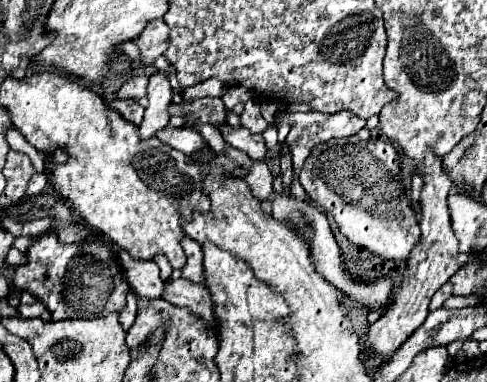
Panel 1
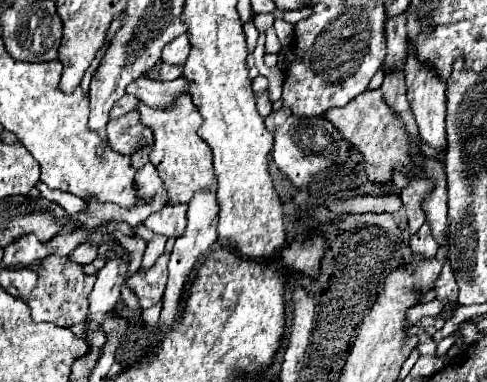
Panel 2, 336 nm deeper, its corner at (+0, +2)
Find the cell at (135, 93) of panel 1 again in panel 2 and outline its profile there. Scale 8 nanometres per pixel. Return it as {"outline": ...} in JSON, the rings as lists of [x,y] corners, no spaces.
{"outline":[[[162,64],[160,66],[160,80],[166,82],[166,80],[176,80],[182,76],[182,70],[176,68],[176,66],[170,66],[170,64]]]}

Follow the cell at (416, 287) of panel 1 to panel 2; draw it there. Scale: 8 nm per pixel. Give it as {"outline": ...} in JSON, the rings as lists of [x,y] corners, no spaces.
{"outline":[[[408,54],[404,74],[406,74],[406,96],[420,130],[420,138],[424,144],[442,154],[442,150],[446,148],[446,132],[444,132],[446,84],[442,84],[430,70],[426,70],[426,66],[418,66],[418,62],[414,62],[414,54]]]}

